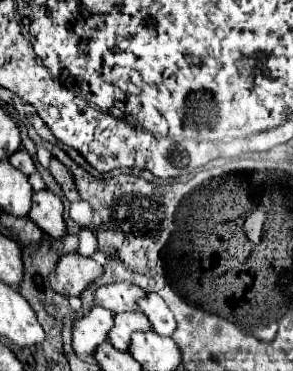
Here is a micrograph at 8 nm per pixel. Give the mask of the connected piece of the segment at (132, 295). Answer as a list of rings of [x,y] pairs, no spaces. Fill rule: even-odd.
[[[129,281],[109,283],[95,289],[95,303],[109,309],[111,313],[125,313],[137,309],[137,299],[143,297],[145,291]]]

